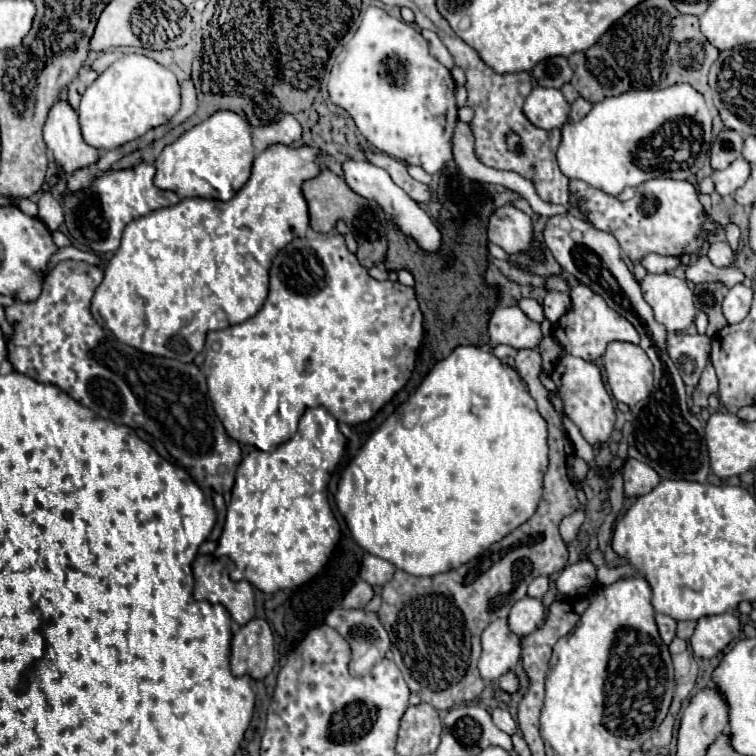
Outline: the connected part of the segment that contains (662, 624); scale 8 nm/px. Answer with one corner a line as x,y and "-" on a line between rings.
656,614
656,624
658,624
658,630
660,630
660,636
666,644
672,642
672,638
676,636
676,620
666,616
666,614

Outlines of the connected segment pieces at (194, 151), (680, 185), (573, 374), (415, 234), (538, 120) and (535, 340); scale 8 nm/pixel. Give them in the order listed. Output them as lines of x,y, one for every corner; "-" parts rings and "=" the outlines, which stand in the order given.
220,110
208,120
184,132
176,142
168,144
156,160
154,184
160,190
172,190
180,198
214,198
230,200
250,178
254,162
254,146
250,124
236,112
=
654,178
636,188
636,196
632,200
620,202
614,196
584,184
582,180
570,180
570,194
578,200
578,210
586,216
586,220
604,232
610,232
620,242
622,252
632,260
640,260
646,254
664,254
664,256
696,256
700,250
700,230
714,230
714,224
706,220
702,204
698,200
698,192
690,182
670,180
670,178
=
566,354
560,358
560,362
556,364
550,378
558,386
558,392
562,396
564,410
566,410
568,418
578,426
578,430
586,438
586,442
590,442
592,446
606,442
614,430
616,414
614,414
614,402
604,388
600,370
592,362
586,362
586,360
=
348,160
342,164
342,170
344,170
344,176
342,180
346,182
346,186
350,190
354,190
356,194
364,196
366,200
374,200
382,206
382,210
392,216
396,222
398,222
398,228
406,234
406,236
412,236
424,250
430,250
430,252
436,252
436,248
440,248
440,230
436,228
436,224
432,222
432,218
426,214
426,210
422,210
400,186
396,186
392,182
392,178
388,176
386,170
378,168
378,166
372,166
370,162
356,162
356,160
=
536,86
524,102
524,116
528,116
528,120
542,130
562,128
568,122
568,112
570,104
556,88
=
498,306
488,322
488,336
492,344
506,344
516,350
538,348
544,338
540,324
532,322
518,306

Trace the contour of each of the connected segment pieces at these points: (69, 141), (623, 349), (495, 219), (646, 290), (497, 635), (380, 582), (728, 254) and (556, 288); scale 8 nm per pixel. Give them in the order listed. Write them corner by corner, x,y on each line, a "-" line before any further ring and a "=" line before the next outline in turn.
60,98
48,112
44,142
52,150
54,162
66,174
72,174
74,170
98,160
98,150
84,142
78,126
78,114
64,98
=
610,342
604,356
606,380
612,396
628,406
638,404
652,390
652,362
646,352
630,342
=
516,206
496,208
488,224
488,238
492,244
504,248
508,254
530,254
536,262
544,262
542,244
536,240
530,216
=
648,274
640,288
654,310
654,318
668,332
684,332
694,322
694,294
686,280
674,274
=
494,620
484,632
482,632
482,656
478,662
480,676
486,684
498,684
500,676
508,674
520,660
520,638
510,632
506,620
=
364,554
362,558
362,568
360,568
360,578
366,580
370,586
384,586
394,574
394,566
378,556
=
714,242
714,244
710,244
708,258
718,268
726,268
726,266
734,264
734,252
728,246
728,242
=
550,276
550,278
546,280
544,288
546,288
548,292
566,292
566,290
570,288
570,284
568,284
568,280
562,278
562,276

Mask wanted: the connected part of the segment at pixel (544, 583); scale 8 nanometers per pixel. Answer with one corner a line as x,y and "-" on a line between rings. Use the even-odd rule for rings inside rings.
540,576
540,578
536,578
536,580
532,580
532,584
528,586
528,596
532,596
532,598
542,598
544,594
546,594
546,590
548,590
548,578
546,576

